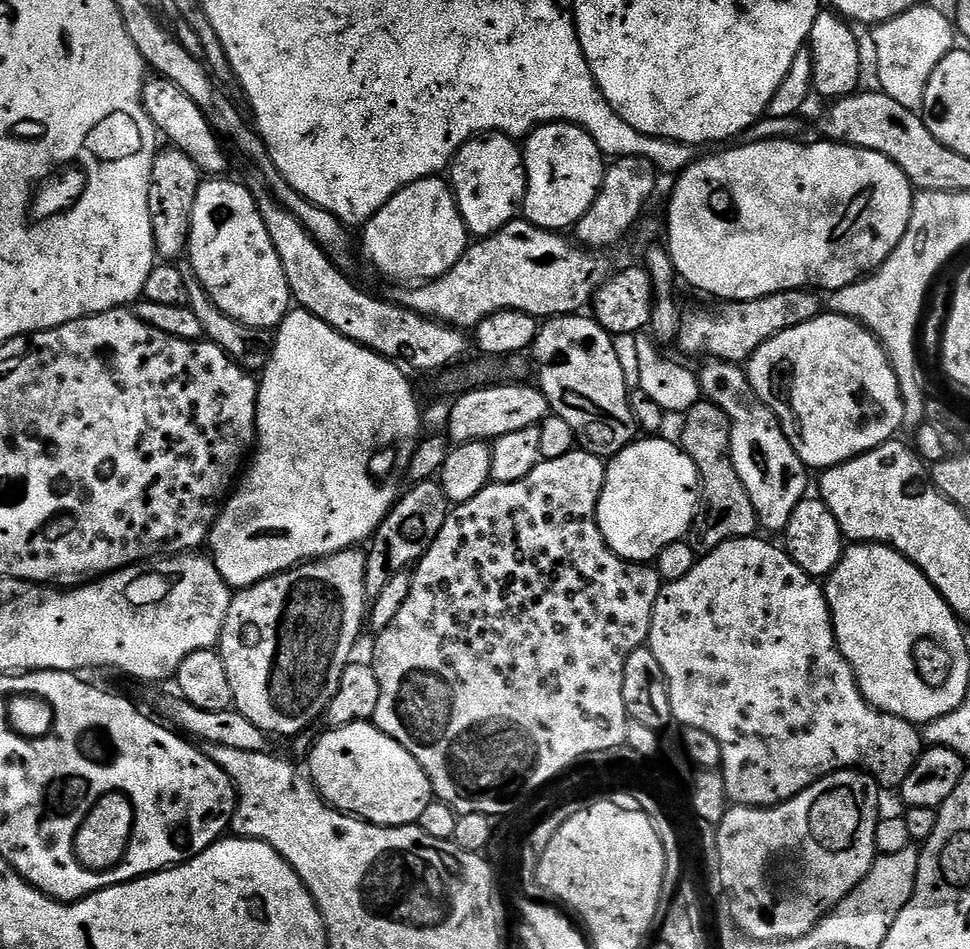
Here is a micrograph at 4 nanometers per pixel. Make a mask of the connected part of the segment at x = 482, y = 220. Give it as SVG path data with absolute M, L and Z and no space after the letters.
M503 132L481 134L457 150L450 165L450 187L464 224L473 237L493 236L521 215L528 189L528 175L521 145Z

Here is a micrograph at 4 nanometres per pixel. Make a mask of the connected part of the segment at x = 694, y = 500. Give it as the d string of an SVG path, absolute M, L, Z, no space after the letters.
M640 438L627 444L606 464L606 478L596 507L596 521L608 549L623 560L652 562L666 546L685 539L691 533L696 511L700 508L700 475L698 466L687 456L679 443L660 438Z

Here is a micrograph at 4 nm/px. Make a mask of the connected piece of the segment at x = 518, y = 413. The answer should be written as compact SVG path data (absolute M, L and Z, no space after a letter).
M535 383L492 384L472 386L452 402L447 439L453 445L479 440L491 442L502 434L514 434L518 430L537 427L550 414L548 400Z

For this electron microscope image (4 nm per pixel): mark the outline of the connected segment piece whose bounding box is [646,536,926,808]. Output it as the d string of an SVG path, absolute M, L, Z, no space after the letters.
M745 536L743 540L726 542L712 552L701 555L694 570L690 570L686 578L669 580L660 589L658 602L654 602L654 614L646 644L651 648L654 658L658 658L666 674L673 721L677 725L682 724L685 729L705 732L716 740L721 750L719 763L722 765L722 775L726 782L726 794L729 801L736 806L774 808L794 798L799 792L809 788L815 780L821 780L823 776L855 768L867 772L885 789L899 789L902 781L910 774L910 770L914 770L914 766L920 761L921 752L925 751L926 745L921 731L908 720L880 712L874 705L868 703L868 699L860 693L860 687L856 685L856 676L852 668L836 644L832 615L828 609L828 599L824 597L823 587L813 577L804 573L783 547L775 548L774 545L760 539L756 536Z

